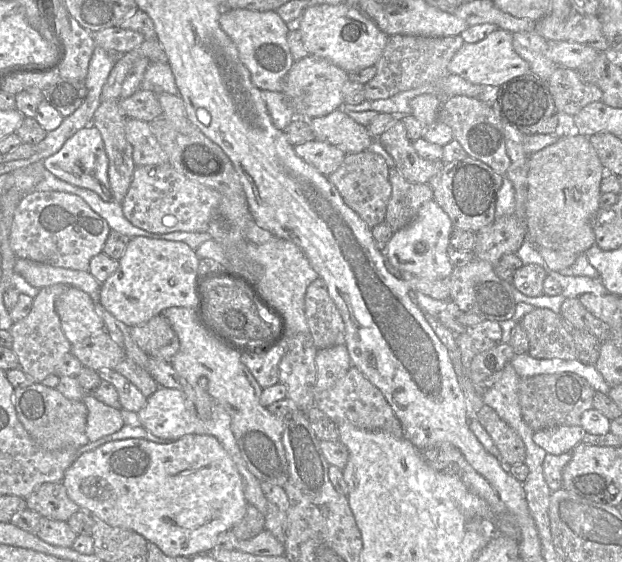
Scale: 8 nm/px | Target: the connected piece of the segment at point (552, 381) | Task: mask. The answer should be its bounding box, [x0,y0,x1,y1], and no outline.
[518,372,595,432]

